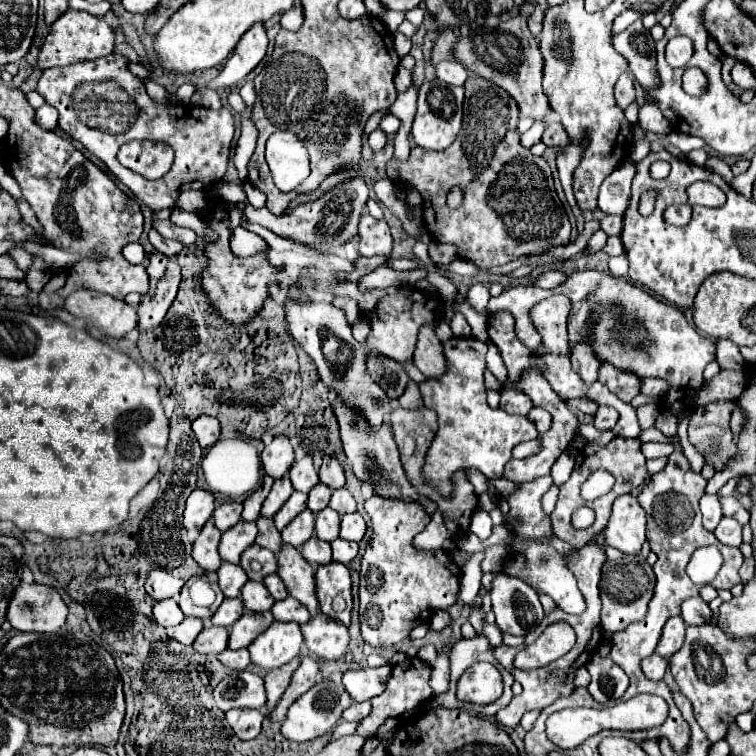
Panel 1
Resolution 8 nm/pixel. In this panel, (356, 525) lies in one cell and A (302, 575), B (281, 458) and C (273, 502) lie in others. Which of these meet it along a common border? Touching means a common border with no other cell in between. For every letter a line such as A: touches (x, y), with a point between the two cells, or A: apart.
A: apart
B: apart
C: apart

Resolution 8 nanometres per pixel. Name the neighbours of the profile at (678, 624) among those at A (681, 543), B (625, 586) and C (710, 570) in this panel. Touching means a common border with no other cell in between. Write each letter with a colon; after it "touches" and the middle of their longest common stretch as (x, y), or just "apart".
A: touches (662, 630)
B: apart
C: apart

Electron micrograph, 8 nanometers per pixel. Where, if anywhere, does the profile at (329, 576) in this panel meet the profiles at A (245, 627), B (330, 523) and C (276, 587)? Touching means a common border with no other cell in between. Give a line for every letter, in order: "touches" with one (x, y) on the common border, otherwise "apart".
A: apart
B: apart
C: apart

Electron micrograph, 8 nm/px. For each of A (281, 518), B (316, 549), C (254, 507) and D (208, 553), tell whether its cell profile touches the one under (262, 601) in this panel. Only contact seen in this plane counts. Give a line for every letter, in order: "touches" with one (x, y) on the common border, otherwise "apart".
A: apart
B: apart
C: apart
D: apart

